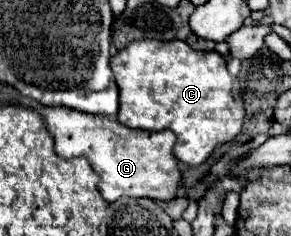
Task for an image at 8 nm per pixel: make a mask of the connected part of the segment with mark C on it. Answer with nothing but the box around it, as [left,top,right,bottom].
[112,40,244,166]

